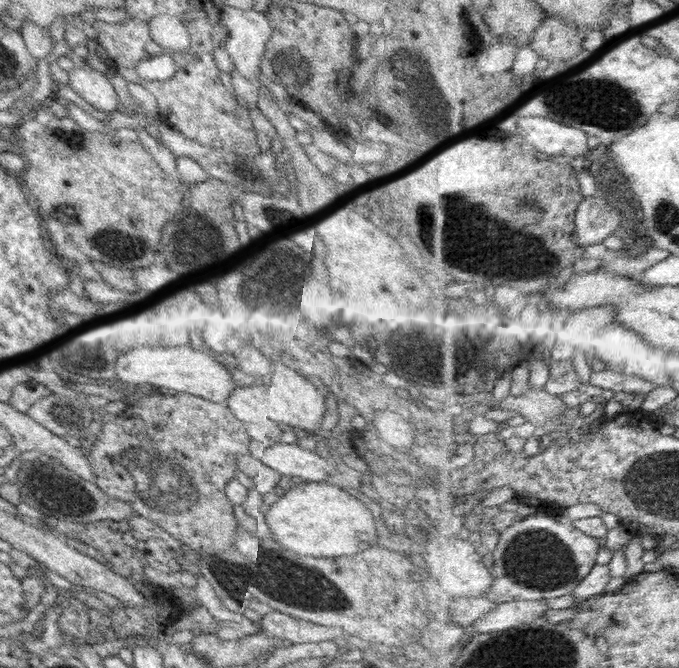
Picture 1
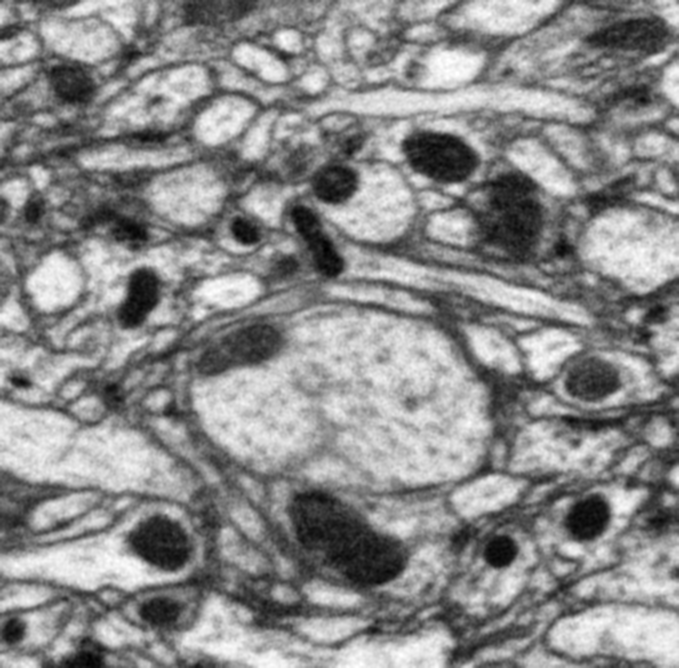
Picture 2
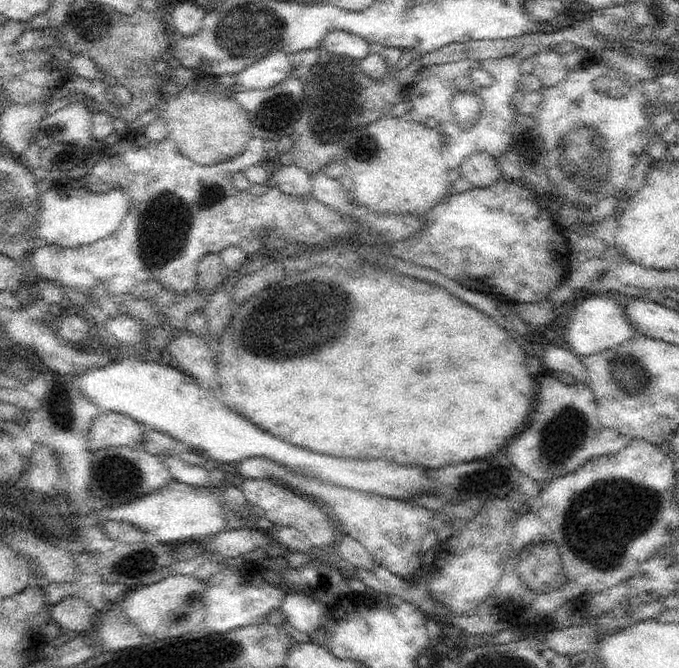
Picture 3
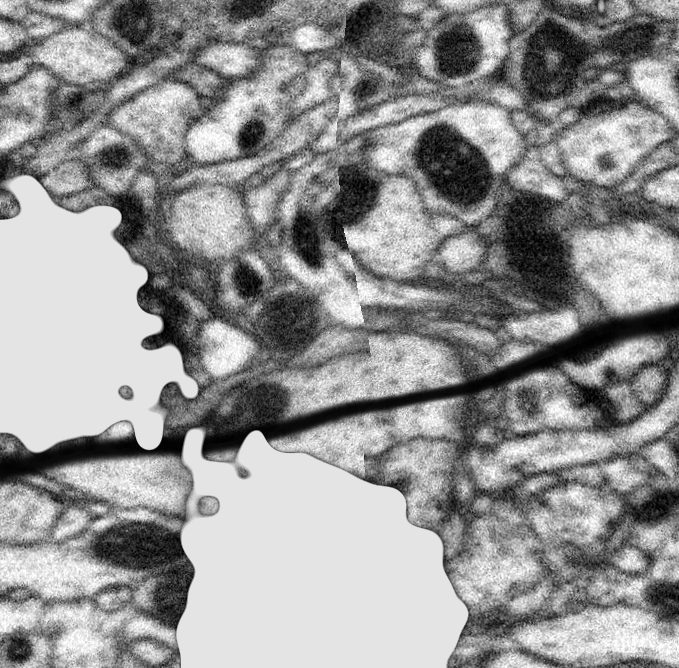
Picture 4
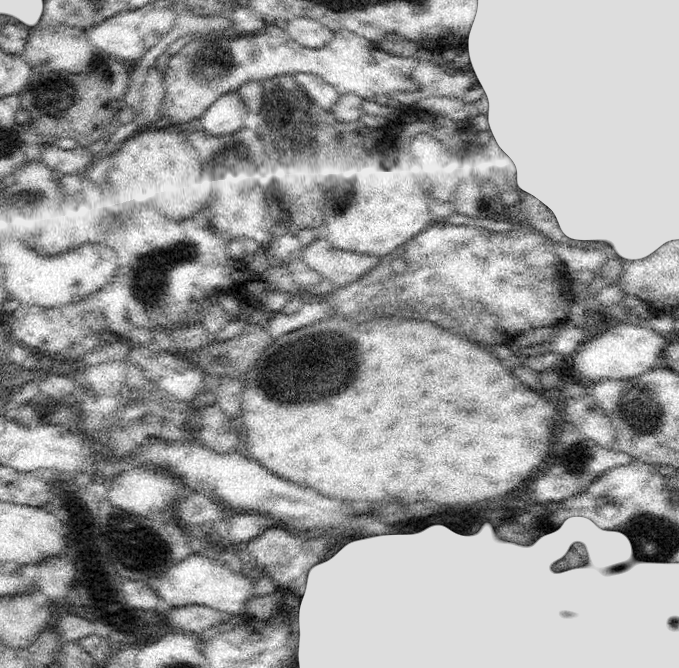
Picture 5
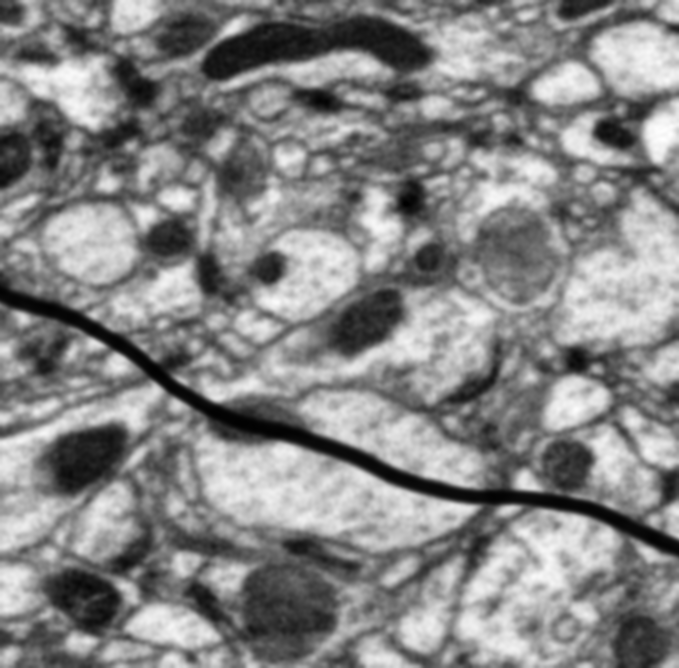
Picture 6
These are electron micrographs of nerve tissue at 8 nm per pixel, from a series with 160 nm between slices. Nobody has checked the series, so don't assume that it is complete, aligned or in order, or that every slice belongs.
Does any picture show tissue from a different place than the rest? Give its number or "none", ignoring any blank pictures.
1

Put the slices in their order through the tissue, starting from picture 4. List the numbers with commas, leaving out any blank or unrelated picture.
4, 2, 3, 5, 6

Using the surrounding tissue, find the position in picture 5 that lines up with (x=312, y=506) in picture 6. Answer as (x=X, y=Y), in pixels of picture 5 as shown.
(x=368, y=469)

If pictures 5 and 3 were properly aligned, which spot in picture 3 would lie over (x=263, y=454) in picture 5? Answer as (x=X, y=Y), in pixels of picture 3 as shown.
(x=259, y=412)

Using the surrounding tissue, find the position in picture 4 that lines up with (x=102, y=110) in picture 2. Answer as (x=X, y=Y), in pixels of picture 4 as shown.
(x=105, y=127)

